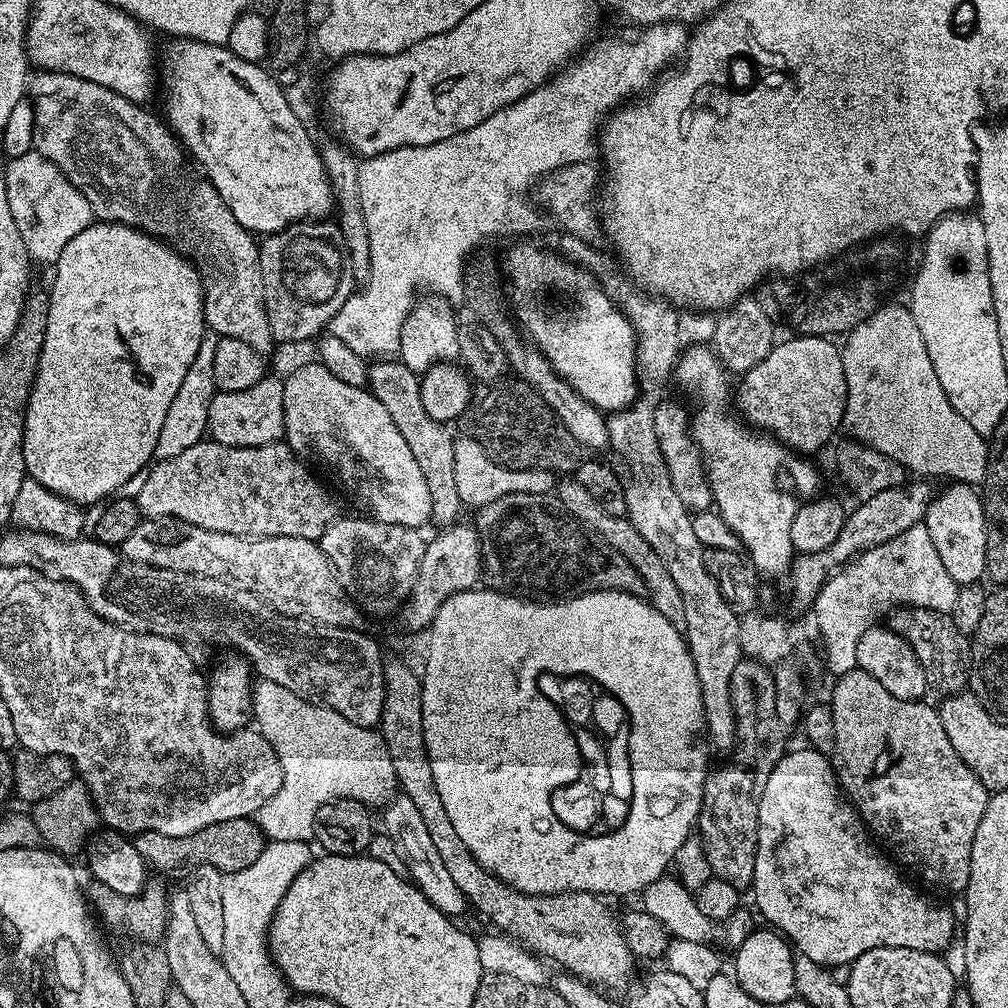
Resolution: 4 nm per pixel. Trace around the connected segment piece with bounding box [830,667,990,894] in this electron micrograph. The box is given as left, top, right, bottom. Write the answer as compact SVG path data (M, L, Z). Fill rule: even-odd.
M858 667L851 668L846 674L835 677L834 683L836 685L832 688L830 703L834 714L836 749L830 754L830 759L844 795L851 800L856 811L860 813L860 817L864 819L869 833L905 869L907 869L906 867L913 868L926 883L933 884L936 888L945 888L946 891L956 892L956 894L963 893L970 882L970 850L974 846L974 834L978 834L978 822L982 822L982 814L986 814L986 806L990 795L988 789L982 786L982 782L978 782L978 778L966 766L966 762L962 762L962 758L958 758L958 754L954 754L954 746L950 746L950 738L946 738L946 730L942 730L939 711L933 705L931 708L930 705L924 704L923 699L903 700L902 698L894 698L894 694L890 694L890 690L886 690L886 686L882 686L882 682L878 682L878 678L870 678L870 674L866 674Z

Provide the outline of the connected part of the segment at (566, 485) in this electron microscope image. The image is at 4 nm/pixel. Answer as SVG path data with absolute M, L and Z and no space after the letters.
M574 478L561 480L564 481L561 484L559 481L555 485L554 495L562 502L565 510L575 520L580 521L585 529L595 533L607 547L622 554L622 558L626 558L626 562L630 562L630 566L634 566L634 570L638 570L638 574L642 574L642 582L646 582L646 590L648 591L646 599L654 610L658 610L658 614L662 614L662 618L666 618L674 625L683 625L682 594L678 591L678 585L674 582L674 578L670 578L670 570L666 570L666 562L662 562L662 558L658 558L658 554L654 554L654 546L650 546L650 542L646 542L646 538L642 538L642 534L638 534L638 530L634 530L634 526L629 522L627 516L606 514L606 510L602 510L602 506L598 506L598 502L594 502L594 497L584 489L582 482L578 482Z

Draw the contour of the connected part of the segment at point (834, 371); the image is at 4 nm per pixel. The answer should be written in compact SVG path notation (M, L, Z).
M799 335L800 336L794 337L793 340L781 339L779 342L773 344L770 354L766 354L766 358L762 358L762 362L758 362L758 366L754 366L754 370L743 373L743 375L739 377L740 385L738 385L737 388L735 385L734 388L734 408L751 427L757 430L763 430L767 435L779 440L781 444L786 445L787 448L792 449L794 452L812 454L808 452L818 451L836 431L841 431L844 423L844 411L846 410L846 398L848 397L848 391L846 390L846 370L842 370L841 349L837 347L837 345L835 348L835 346L832 345L835 343L833 343L831 339L823 336Z

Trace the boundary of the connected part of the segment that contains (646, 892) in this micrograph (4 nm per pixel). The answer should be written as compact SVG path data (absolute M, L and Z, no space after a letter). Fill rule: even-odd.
M672 874L659 876L654 882L650 882L650 886L646 886L643 890L642 899L644 899L643 910L658 918L658 922L662 922L662 926L677 940L685 939L686 942L709 944L720 950L725 950L724 948L735 950L742 946L742 942L746 942L746 938L754 930L752 916L744 910L737 910L723 922L711 920L706 914L702 914L696 905L695 895L688 892L682 886L682 882Z

